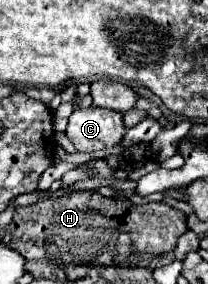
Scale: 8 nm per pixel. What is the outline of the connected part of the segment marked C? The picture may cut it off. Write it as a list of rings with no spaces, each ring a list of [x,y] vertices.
[[[95,106],[79,108],[71,114],[65,134],[79,152],[113,148],[125,136],[123,114]]]

